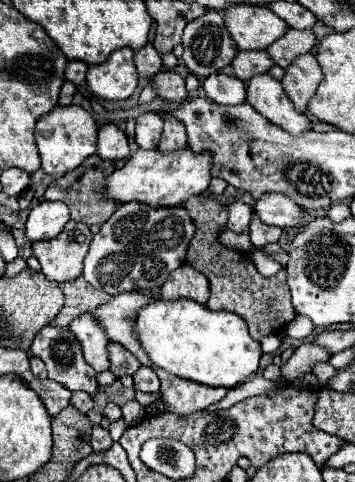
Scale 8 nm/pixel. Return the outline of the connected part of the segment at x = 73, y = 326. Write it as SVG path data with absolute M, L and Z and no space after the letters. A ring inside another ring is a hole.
M89 314L77 316L69 324L69 332L77 338L81 352L83 352L83 356L91 368L95 368L97 372L103 372L109 368L109 358L107 358L105 346L111 338L107 338L107 334L93 320L93 316L89 316Z

